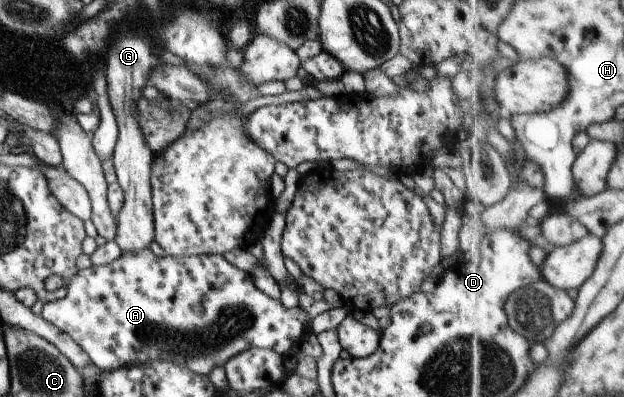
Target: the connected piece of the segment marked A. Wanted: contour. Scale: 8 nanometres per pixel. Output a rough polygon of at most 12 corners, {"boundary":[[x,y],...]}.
{"boundary":[[221,254],[78,271],[42,317],[102,372],[295,355],[312,318]]}

